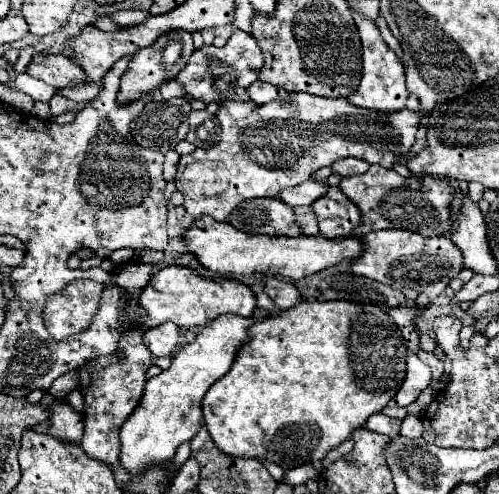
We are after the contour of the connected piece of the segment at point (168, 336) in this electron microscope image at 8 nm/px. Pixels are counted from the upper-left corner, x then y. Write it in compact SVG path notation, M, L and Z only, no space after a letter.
M162 323L158 327L146 329L142 339L154 357L164 357L164 355L168 357L176 351L178 337L180 337L180 333L174 323Z

